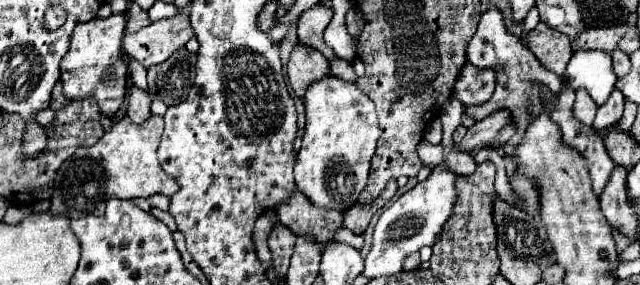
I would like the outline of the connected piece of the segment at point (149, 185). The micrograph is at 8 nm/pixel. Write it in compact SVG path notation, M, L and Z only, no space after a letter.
M124 116L120 122L112 126L110 132L106 132L98 144L92 148L82 148L76 158L88 158L94 160L102 172L104 172L104 198L150 198L154 194L172 196L176 194L178 186L174 178L168 178L164 174L160 162L158 162L158 144L164 130L164 118L152 116L142 126L134 126L128 116Z

